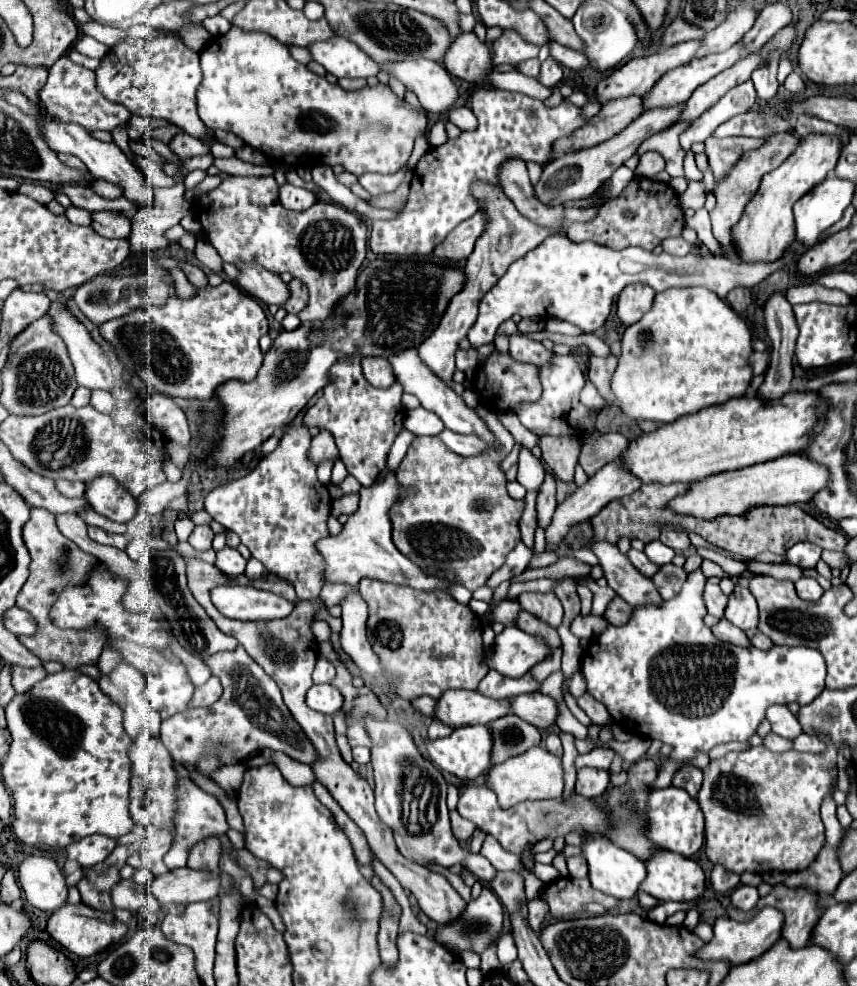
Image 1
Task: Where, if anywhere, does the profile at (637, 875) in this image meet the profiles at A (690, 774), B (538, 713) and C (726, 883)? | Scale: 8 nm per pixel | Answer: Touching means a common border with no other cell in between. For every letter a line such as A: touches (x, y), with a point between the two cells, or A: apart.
A: apart
B: apart
C: apart

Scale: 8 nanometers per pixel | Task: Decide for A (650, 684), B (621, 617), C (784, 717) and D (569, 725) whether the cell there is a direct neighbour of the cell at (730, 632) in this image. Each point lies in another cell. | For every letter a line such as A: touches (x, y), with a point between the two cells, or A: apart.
A: touches (726, 642)
B: apart
C: apart
D: apart

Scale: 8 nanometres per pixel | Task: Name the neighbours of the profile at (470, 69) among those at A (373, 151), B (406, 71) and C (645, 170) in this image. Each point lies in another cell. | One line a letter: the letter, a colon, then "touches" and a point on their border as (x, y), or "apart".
A: apart
B: touches (447, 71)
C: apart

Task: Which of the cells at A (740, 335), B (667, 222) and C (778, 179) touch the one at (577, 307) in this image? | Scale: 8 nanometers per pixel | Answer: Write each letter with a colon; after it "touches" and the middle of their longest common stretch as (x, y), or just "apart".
A: touches (694, 285)
B: touches (606, 246)
C: touches (763, 261)

